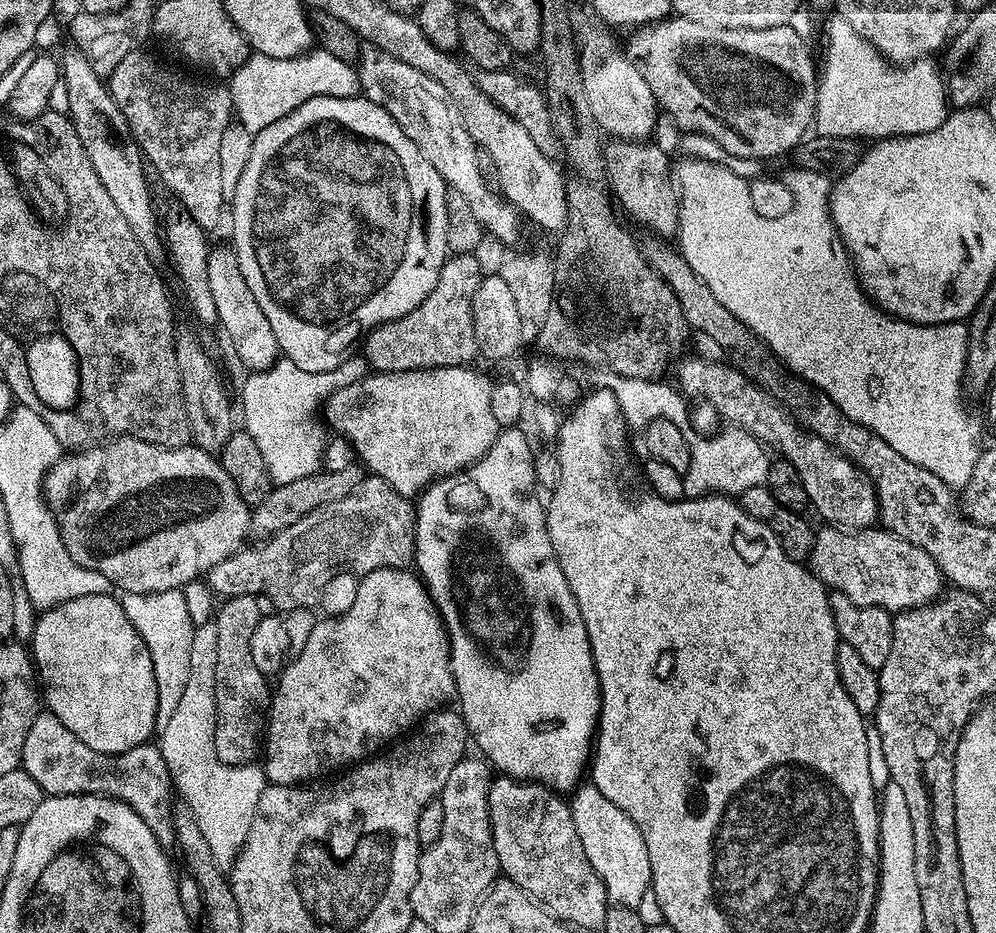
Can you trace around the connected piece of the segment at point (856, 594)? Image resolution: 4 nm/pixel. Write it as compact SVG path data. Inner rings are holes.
M876 526L852 531L821 527L815 533L810 567L825 588L846 594L858 606L884 608L893 614L931 604L946 588L943 572L926 550Z

